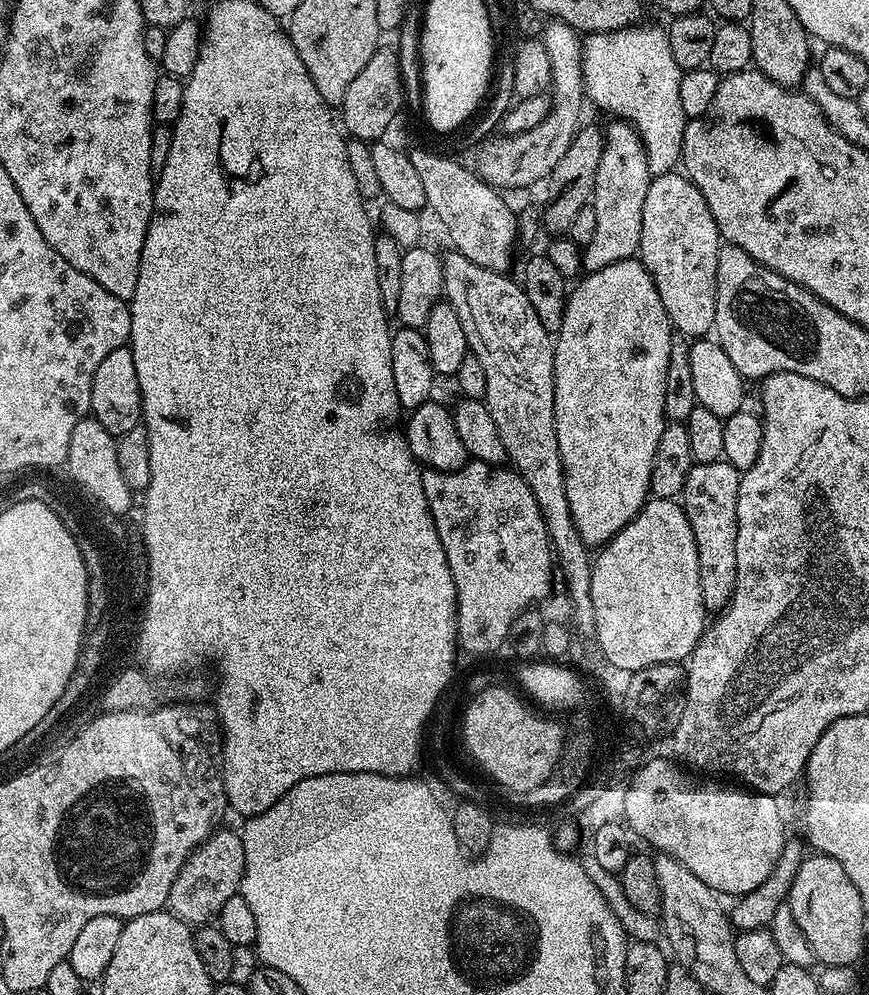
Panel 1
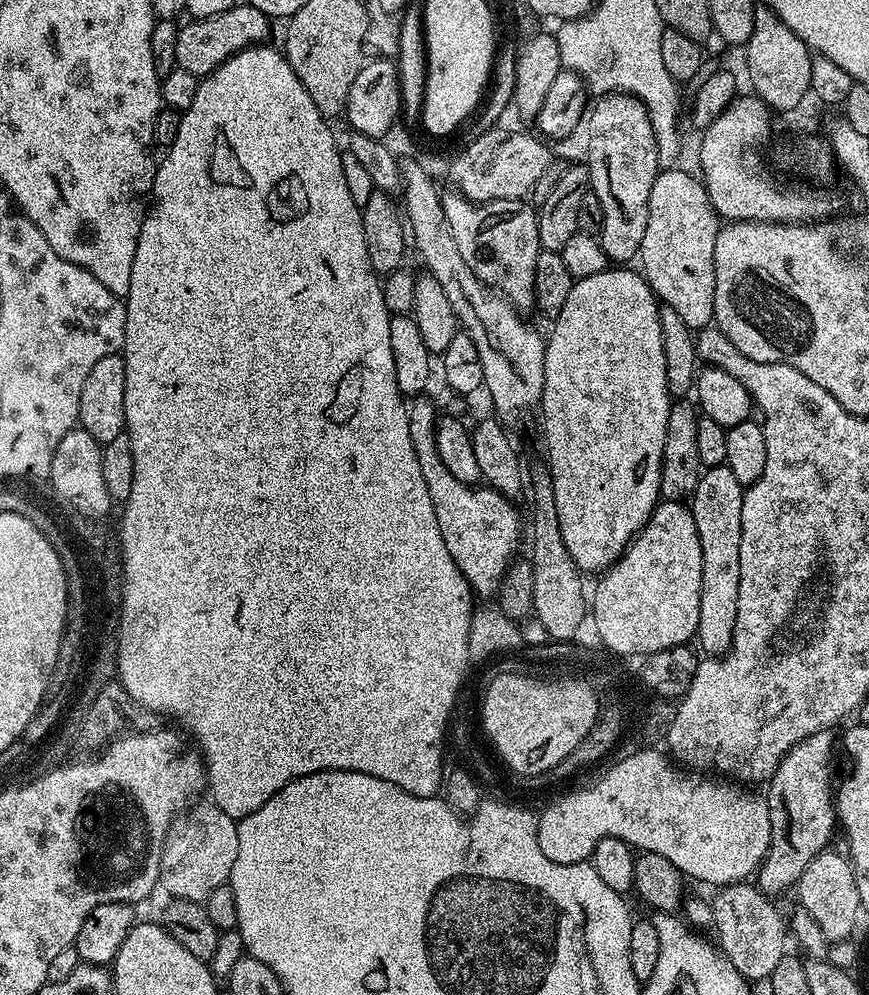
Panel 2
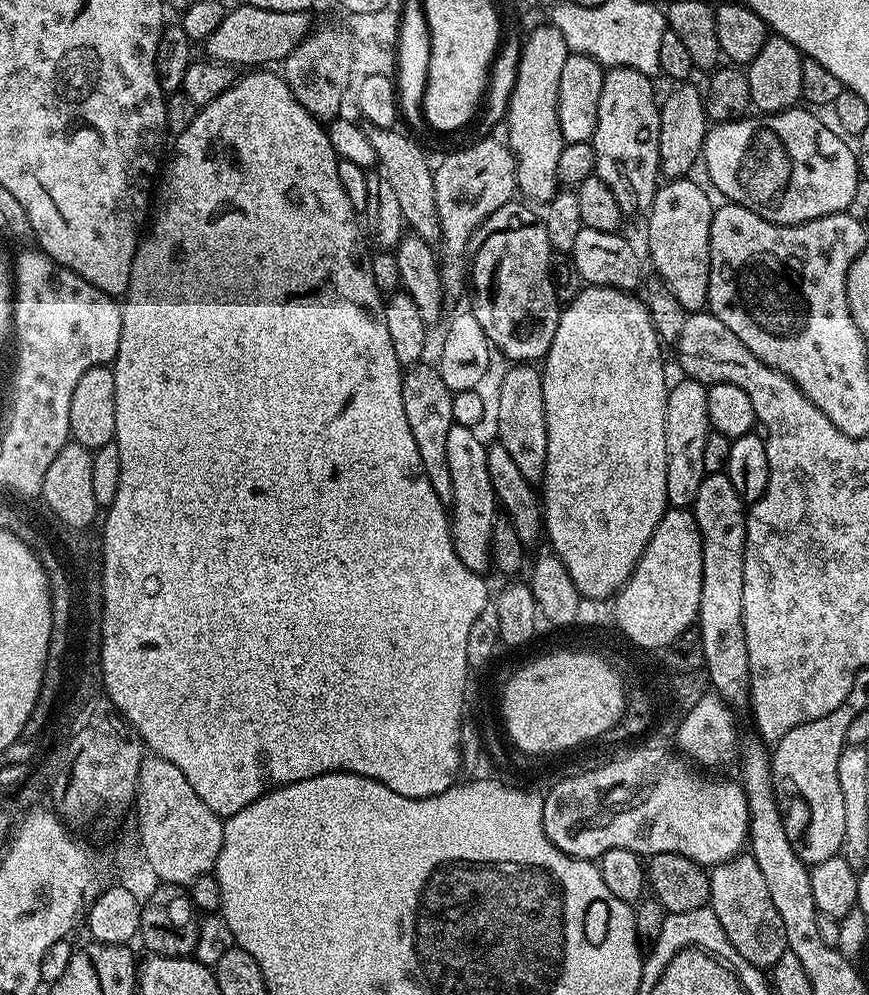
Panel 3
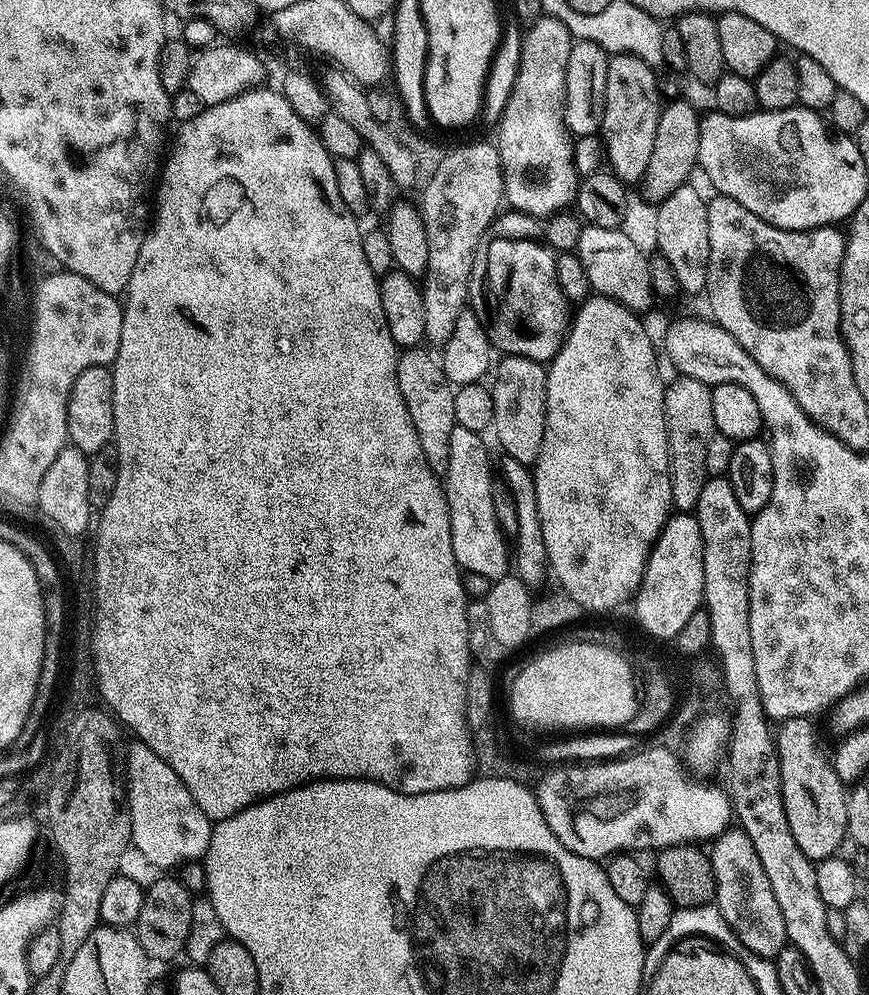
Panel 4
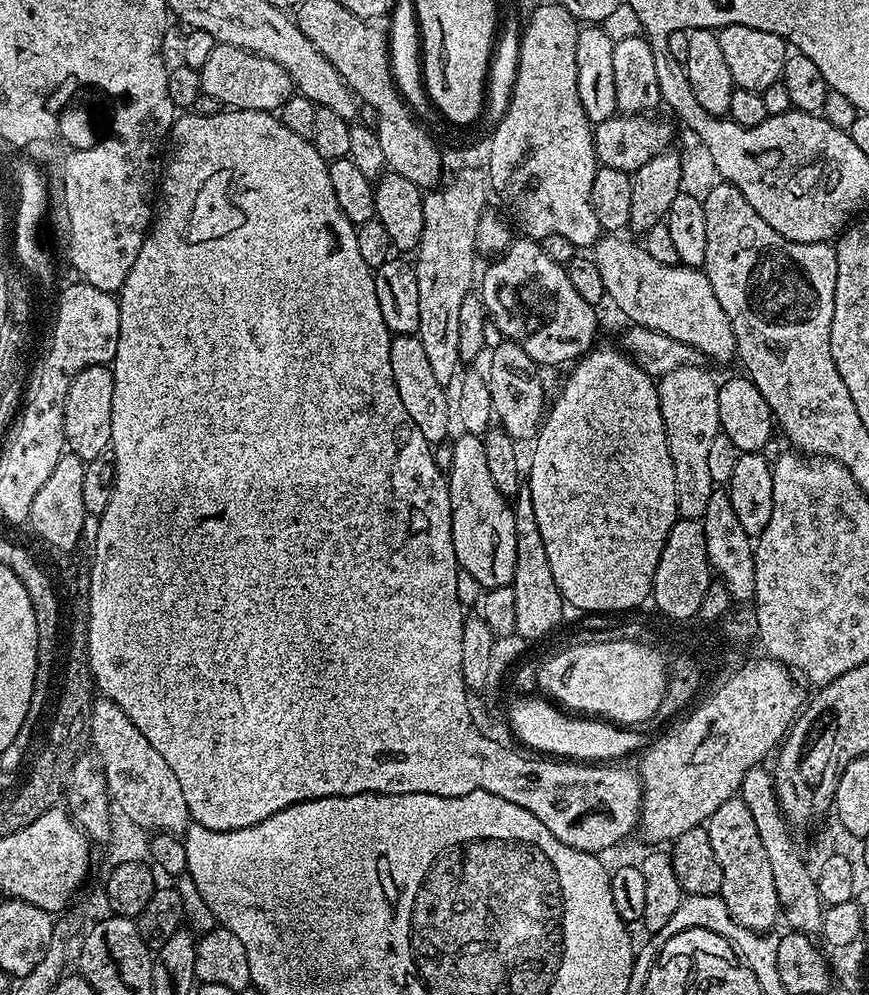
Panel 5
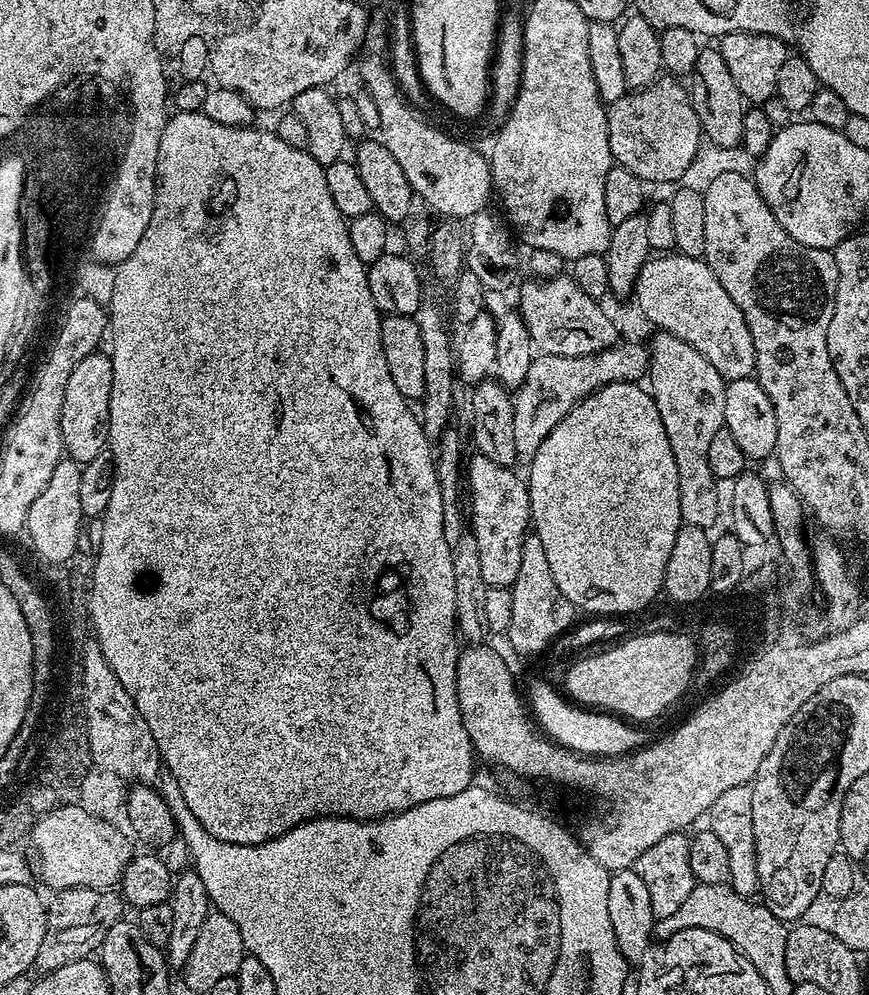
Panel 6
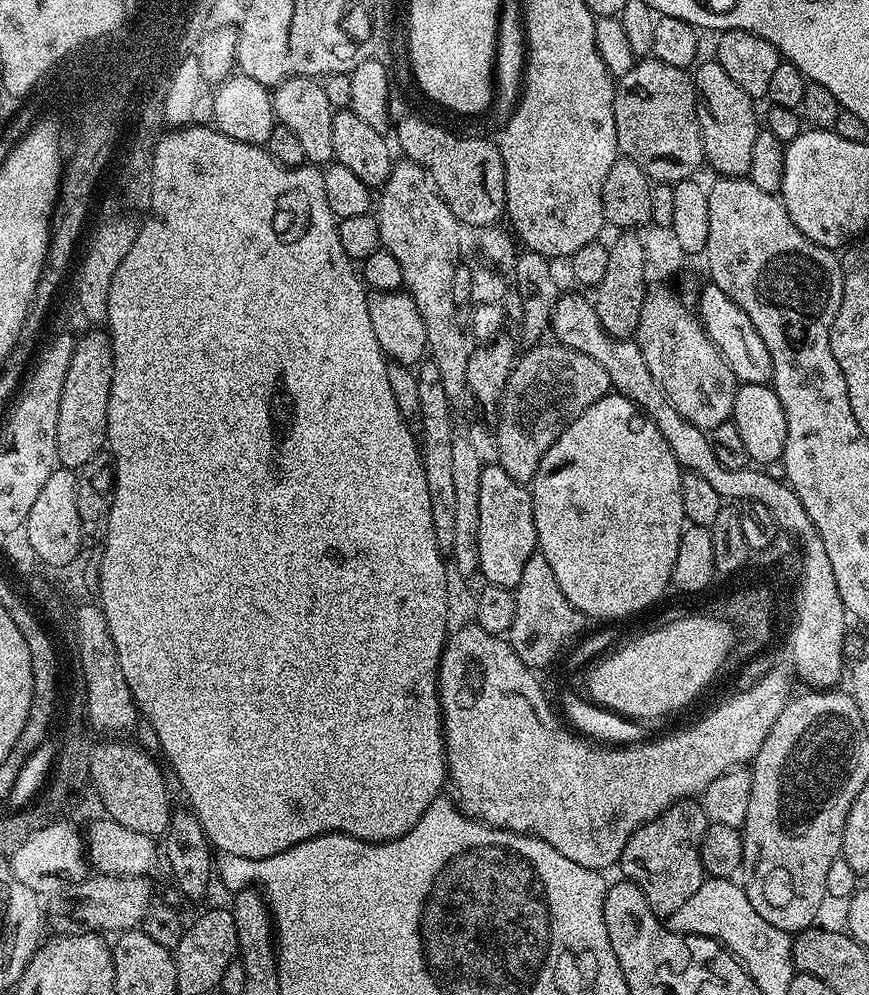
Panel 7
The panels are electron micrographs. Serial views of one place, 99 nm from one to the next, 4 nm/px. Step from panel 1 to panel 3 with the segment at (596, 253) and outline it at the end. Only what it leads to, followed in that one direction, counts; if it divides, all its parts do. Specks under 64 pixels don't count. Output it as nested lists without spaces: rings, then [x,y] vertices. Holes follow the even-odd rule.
[[[610,68],[602,82],[602,98],[598,98],[598,122],[594,126],[591,146],[595,162],[595,175],[606,182],[618,199],[619,208],[627,215],[646,212],[652,207],[653,198],[662,173],[659,158],[659,116],[661,101],[656,98],[653,77],[633,68]]]

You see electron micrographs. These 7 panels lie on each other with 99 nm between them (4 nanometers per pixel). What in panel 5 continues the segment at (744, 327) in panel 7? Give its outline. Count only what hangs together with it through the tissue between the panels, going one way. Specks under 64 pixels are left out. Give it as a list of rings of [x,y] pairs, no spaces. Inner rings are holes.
[[[604,234],[591,245],[590,255],[598,266],[598,274],[602,274],[602,286],[607,299],[616,303],[616,308],[638,326],[646,326],[650,330],[658,330],[658,334],[666,334],[678,342],[686,342],[701,357],[709,356],[712,360],[728,360],[736,356],[736,339],[730,326],[730,318],[726,318],[726,310],[718,303],[718,297],[710,286],[708,276],[698,268],[685,268],[683,264],[663,264],[650,258],[646,250],[639,244],[631,244],[620,234]]]

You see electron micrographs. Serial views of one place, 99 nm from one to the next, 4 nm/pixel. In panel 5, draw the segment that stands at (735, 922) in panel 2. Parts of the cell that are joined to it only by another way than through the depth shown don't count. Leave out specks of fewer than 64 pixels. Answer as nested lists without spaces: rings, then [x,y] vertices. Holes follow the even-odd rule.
[[[739,798],[722,802],[722,806],[710,814],[706,827],[710,846],[714,846],[714,854],[718,857],[718,866],[722,866],[722,886],[718,894],[726,902],[726,908],[742,926],[761,934],[771,933],[776,920],[778,924],[782,916],[778,890],[774,886],[770,858],[766,858],[766,846],[762,846],[758,826],[754,826],[754,817],[746,802]]]

